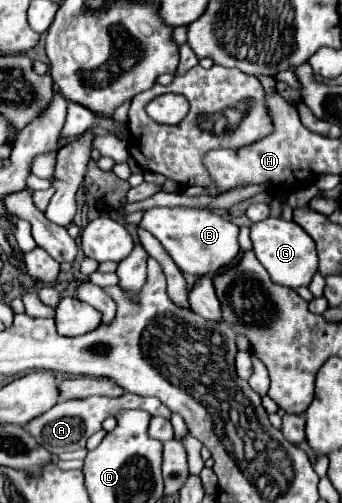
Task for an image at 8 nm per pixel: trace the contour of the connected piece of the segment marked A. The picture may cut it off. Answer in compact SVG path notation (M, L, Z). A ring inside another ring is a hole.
M125 393L117 399L111 397L91 397L91 399L79 399L79 401L61 401L55 407L51 407L47 413L35 417L33 421L29 421L23 429L27 433L31 433L31 437L47 447L47 451L51 455L57 455L59 451L75 451L85 447L87 439L101 429L101 423L109 417L115 415L119 409L145 409L151 415L161 415L161 417L171 417L171 411L167 411L167 407L163 407L163 403L159 403L159 399L155 397L139 397L139 395L131 395Z

